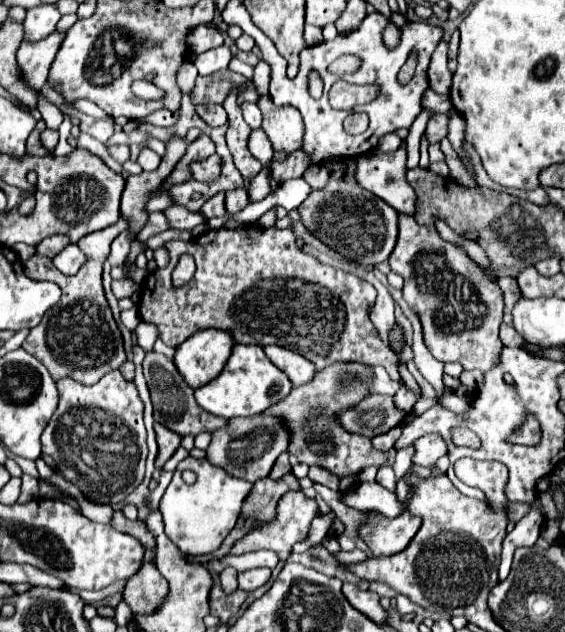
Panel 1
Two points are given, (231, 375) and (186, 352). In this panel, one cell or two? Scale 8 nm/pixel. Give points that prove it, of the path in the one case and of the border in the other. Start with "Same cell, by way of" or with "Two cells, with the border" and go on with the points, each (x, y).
Two cells, with the border (195, 389), (205, 386), (220, 375), (232, 353), (235, 343)

